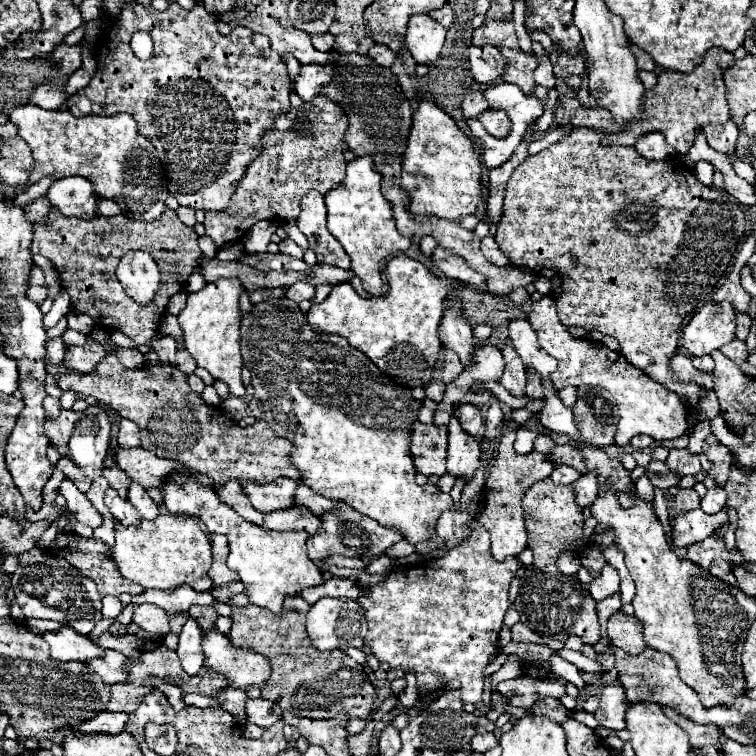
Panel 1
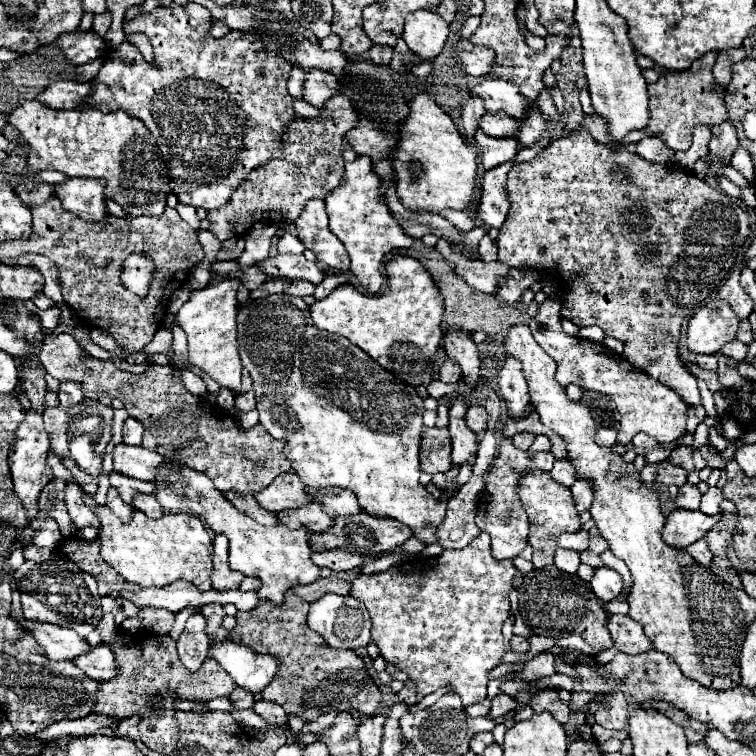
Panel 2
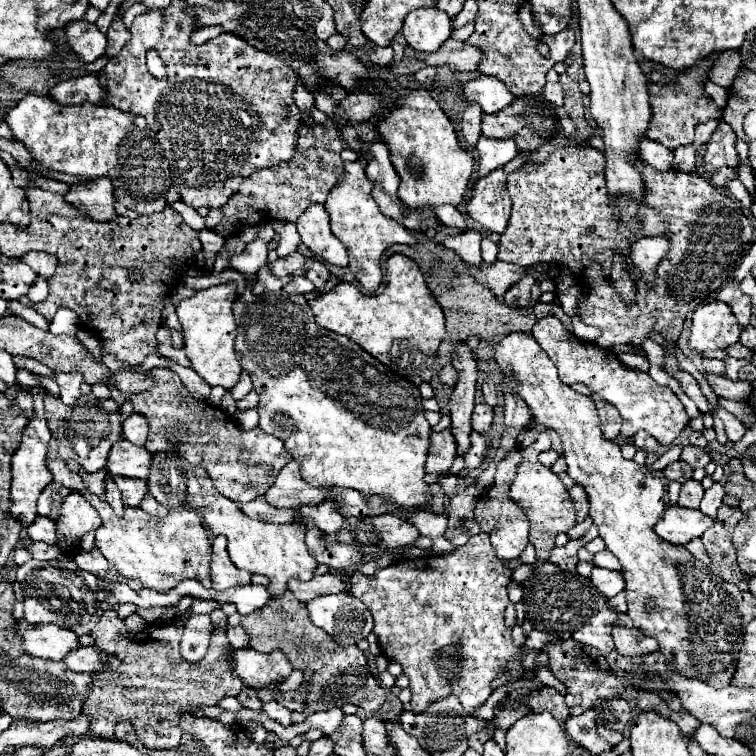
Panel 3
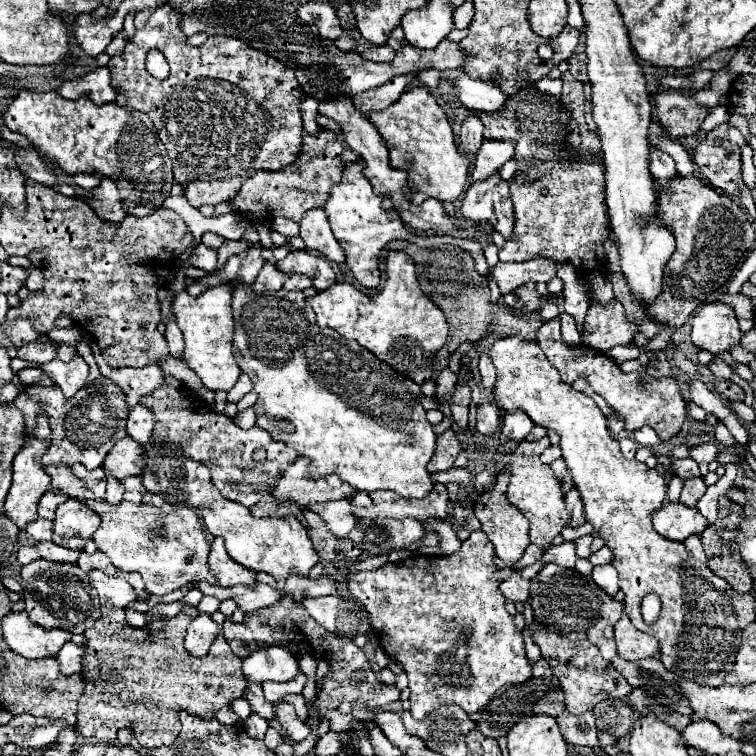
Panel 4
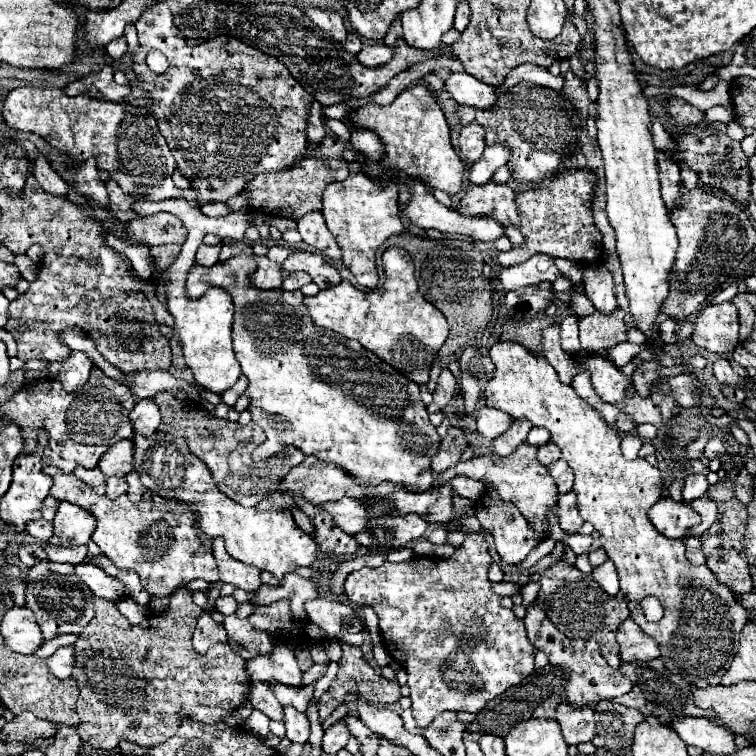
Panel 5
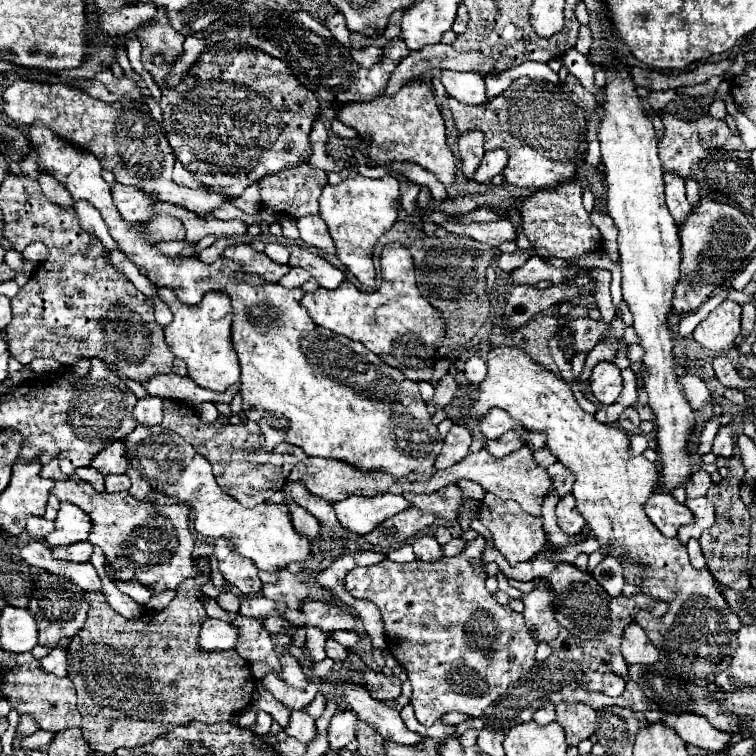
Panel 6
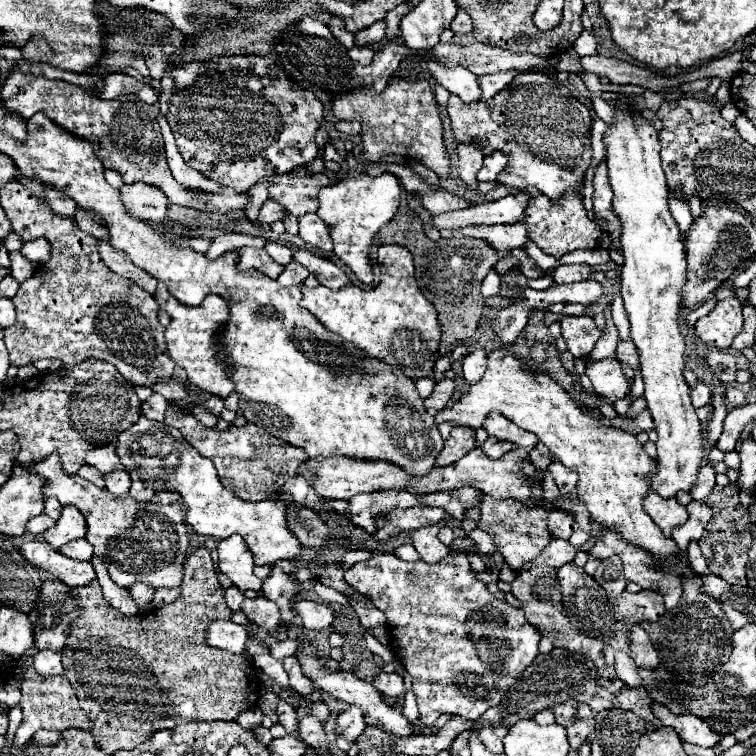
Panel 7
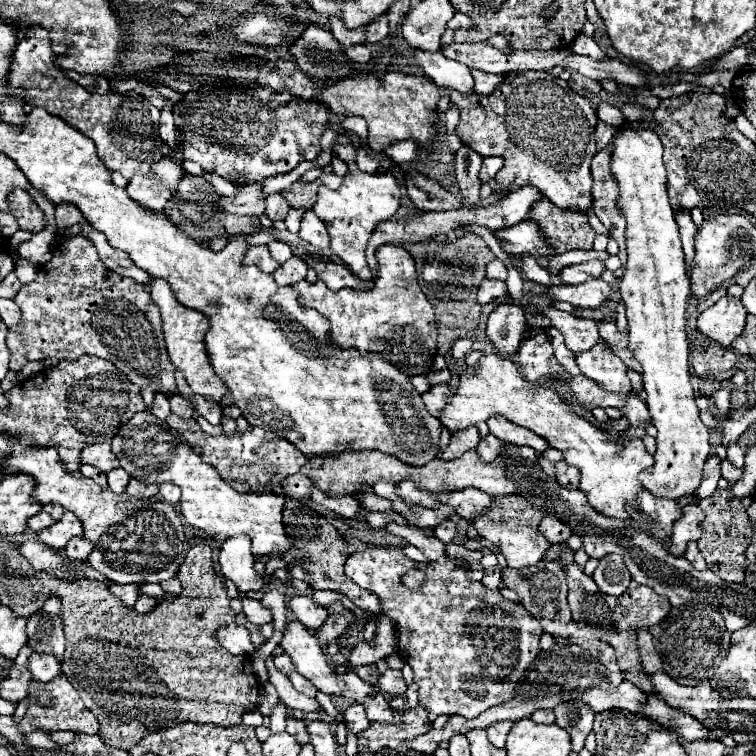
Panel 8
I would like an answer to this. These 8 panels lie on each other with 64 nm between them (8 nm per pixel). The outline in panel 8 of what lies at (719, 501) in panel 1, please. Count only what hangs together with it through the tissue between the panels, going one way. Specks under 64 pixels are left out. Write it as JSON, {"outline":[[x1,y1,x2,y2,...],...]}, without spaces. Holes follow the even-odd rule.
{"outline":[[698,502,688,504,684,508,684,516,674,524,674,532,670,536,672,544,670,544,668,552,674,556,684,556,688,542,700,540,702,520,704,520,704,512,698,508]]}

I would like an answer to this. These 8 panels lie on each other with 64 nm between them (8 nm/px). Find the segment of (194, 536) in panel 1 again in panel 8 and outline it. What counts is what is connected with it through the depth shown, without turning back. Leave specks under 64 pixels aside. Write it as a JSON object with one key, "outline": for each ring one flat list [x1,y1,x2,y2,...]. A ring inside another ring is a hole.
{"outline":[[12,436,12,442,14,452,4,462,6,474,24,472,34,476,34,498,40,504,58,502,64,510,72,510,82,520,84,538,94,546,88,562,102,576,116,584,160,584,176,578,180,560,184,560,186,554,186,524,176,506,102,490,80,472,68,472,56,448,24,448,16,436]]}

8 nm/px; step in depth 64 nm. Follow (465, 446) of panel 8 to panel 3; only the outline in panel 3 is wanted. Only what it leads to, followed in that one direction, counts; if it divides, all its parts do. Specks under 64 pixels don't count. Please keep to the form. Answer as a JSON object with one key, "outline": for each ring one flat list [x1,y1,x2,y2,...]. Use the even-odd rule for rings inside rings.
{"outline":[[450,430,432,432,430,446,428,446,426,472,428,474,444,474,450,470,454,458,456,458,456,442,452,438,452,432]]}

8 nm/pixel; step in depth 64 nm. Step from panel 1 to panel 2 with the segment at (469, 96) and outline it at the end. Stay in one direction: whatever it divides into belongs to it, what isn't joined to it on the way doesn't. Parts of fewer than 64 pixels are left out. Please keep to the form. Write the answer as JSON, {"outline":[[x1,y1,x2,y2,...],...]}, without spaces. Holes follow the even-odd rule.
{"outline":[[470,96,464,110,462,110,462,124,464,124,464,136,468,142,472,142,474,130,478,128,478,120,482,118,482,114,486,112,484,108,484,100,480,100,478,96]]}

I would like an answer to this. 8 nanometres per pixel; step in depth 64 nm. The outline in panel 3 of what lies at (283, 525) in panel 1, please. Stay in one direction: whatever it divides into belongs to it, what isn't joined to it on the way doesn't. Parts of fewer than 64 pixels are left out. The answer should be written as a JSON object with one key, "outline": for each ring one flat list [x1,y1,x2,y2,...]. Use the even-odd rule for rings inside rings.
{"outline":[[330,500,320,502,318,506,304,506,300,514,304,520,312,520,316,528,320,528,324,534,334,534,344,524,344,516,336,510,336,504,332,504]]}

